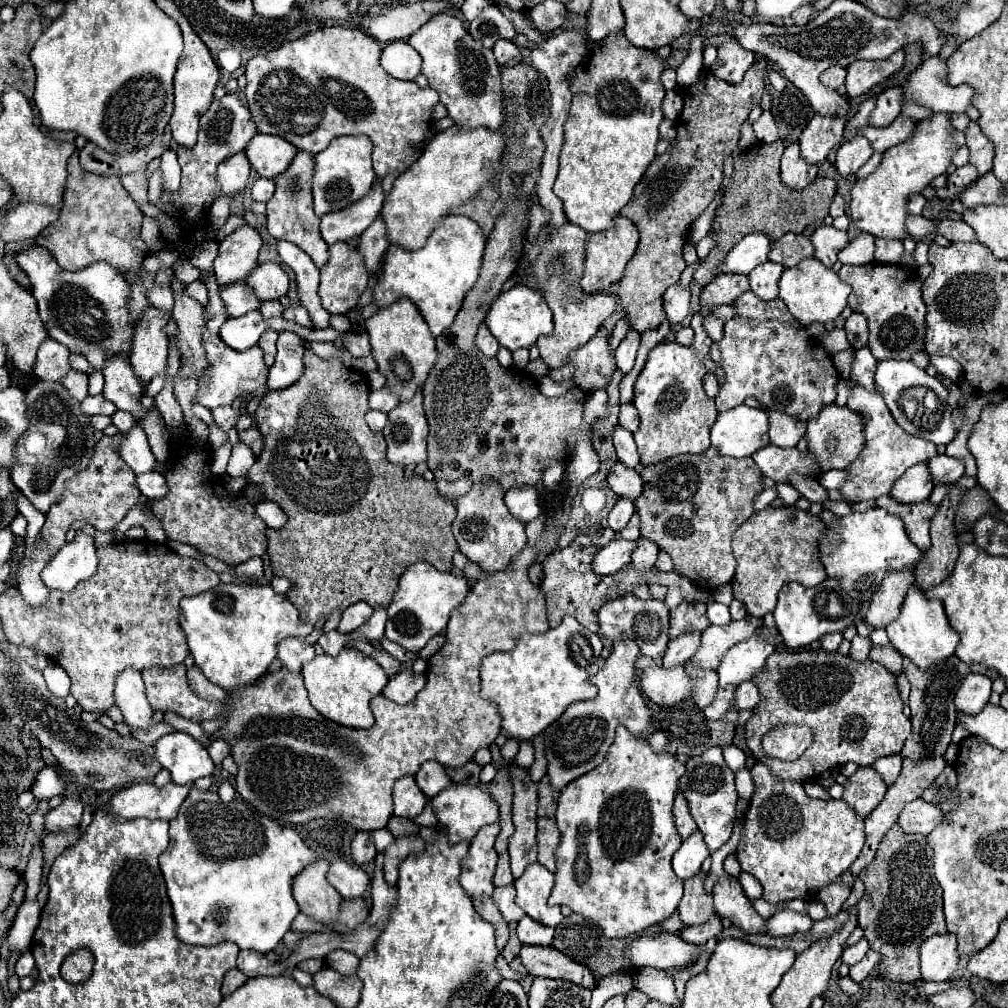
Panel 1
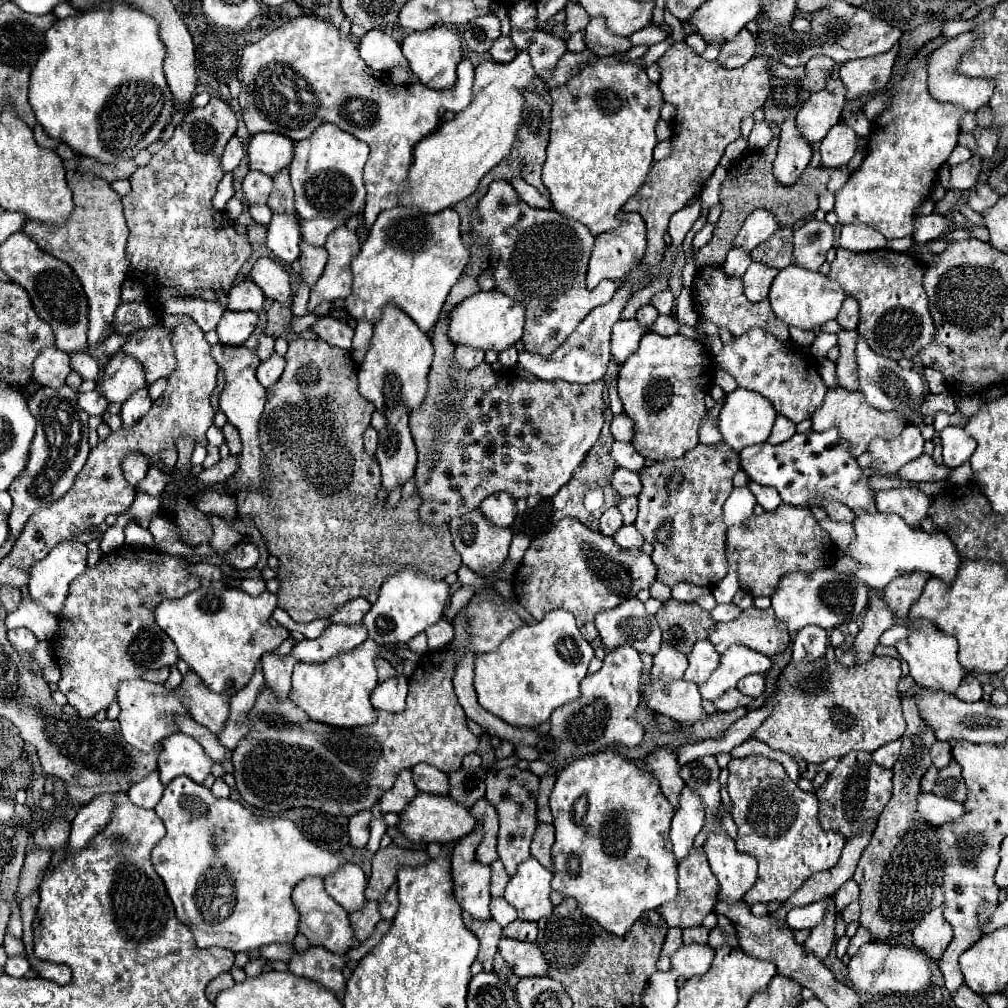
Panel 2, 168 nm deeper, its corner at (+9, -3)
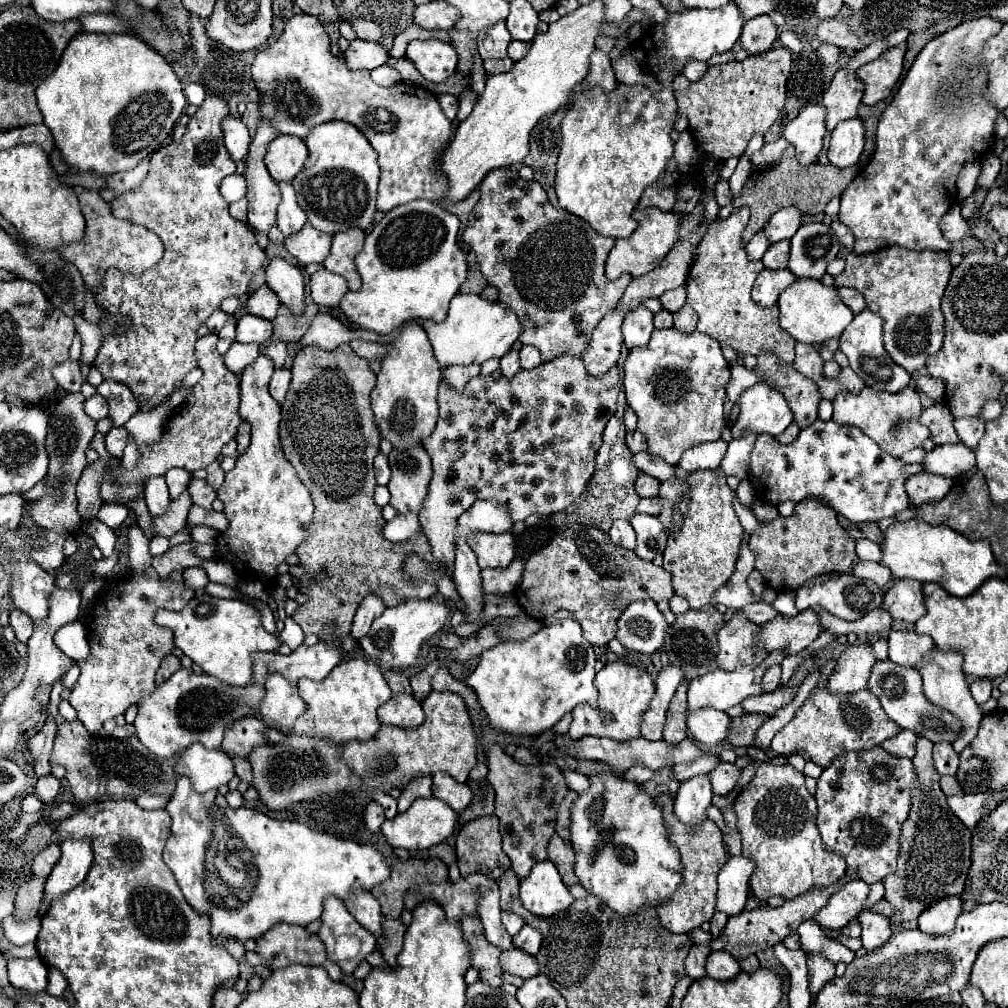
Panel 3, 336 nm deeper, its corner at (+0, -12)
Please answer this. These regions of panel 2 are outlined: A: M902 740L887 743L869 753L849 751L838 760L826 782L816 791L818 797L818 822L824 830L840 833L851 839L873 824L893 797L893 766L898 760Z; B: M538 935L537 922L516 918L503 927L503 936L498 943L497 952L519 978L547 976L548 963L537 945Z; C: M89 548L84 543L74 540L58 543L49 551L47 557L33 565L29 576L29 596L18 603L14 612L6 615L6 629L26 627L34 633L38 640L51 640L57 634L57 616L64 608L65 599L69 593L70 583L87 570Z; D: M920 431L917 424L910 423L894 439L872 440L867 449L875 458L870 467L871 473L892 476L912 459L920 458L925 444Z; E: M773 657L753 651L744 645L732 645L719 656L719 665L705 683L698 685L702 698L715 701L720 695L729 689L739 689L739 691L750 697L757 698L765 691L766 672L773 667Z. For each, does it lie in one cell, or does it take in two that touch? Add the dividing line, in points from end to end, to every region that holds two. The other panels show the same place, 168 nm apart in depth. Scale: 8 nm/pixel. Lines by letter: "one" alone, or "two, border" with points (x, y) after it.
A: two, border (872, 753), (871, 757), (874, 761), (882, 766), (892, 768)
B: two, border (502, 936), (519, 940), (536, 942)
C: two, border (30, 596), (36, 603), (56, 616)
D: one
E: two, border (765, 673), (755, 672), (746, 674), (736, 684), (737, 687)

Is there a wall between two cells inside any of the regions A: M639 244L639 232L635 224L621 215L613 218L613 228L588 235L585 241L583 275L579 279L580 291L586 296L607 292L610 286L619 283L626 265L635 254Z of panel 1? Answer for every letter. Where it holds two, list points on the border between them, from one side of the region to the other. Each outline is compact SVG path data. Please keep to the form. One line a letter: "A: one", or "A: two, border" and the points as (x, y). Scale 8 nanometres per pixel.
A: one

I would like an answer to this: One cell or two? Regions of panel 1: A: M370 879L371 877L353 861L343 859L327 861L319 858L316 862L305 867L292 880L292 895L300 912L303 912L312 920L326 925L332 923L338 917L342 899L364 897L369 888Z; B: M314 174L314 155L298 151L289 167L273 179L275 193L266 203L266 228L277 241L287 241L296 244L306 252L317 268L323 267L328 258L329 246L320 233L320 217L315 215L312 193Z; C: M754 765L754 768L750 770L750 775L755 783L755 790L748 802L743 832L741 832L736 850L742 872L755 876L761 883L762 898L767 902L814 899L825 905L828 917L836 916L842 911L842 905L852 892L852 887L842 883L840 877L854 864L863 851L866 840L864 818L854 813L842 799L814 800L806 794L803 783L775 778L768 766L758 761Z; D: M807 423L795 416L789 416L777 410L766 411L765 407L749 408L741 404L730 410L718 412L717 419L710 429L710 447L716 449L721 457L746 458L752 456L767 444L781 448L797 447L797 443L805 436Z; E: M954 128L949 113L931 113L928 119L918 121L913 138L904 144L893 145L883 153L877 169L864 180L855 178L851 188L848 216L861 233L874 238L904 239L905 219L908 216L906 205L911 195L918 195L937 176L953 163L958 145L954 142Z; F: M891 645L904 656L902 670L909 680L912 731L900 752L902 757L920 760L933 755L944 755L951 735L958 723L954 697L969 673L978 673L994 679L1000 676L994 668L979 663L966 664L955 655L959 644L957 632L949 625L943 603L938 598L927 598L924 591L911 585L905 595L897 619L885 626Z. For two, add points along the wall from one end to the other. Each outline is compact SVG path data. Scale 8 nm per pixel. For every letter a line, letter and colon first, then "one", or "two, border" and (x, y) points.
A: two, border (330, 861), (325, 873), (325, 879), (342, 898)
B: one
C: two, border (839, 879), (834, 879), (822, 886), (815, 893), (814, 898)
D: two, border (766, 411), (767, 435), (770, 443)
E: one
F: two, border (954, 655), (936, 664), (932, 664), (926, 669), (919, 667), (909, 657), (904, 657)

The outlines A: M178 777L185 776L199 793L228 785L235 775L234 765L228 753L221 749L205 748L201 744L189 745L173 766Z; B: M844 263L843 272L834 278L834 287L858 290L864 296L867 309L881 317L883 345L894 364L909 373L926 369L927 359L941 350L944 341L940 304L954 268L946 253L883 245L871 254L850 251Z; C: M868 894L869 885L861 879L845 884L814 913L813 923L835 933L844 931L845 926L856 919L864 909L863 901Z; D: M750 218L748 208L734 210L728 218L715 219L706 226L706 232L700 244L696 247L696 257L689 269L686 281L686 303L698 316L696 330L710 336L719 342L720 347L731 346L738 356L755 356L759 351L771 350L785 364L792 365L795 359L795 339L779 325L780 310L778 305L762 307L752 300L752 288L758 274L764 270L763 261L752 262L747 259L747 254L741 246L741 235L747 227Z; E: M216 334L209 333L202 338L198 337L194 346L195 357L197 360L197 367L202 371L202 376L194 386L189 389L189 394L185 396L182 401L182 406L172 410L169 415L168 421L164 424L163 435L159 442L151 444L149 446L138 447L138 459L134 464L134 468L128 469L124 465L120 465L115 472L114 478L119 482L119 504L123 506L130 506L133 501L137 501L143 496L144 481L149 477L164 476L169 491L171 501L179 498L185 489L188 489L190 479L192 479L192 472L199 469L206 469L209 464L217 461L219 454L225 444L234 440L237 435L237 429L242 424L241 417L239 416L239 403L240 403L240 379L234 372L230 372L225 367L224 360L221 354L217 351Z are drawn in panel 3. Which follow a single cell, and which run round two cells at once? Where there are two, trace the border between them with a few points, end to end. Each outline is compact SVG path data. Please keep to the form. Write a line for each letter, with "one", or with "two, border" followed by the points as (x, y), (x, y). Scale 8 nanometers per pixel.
A: one
B: one
C: one
D: one
E: two, border (190, 473), (181, 467), (172, 467), (164, 475)

